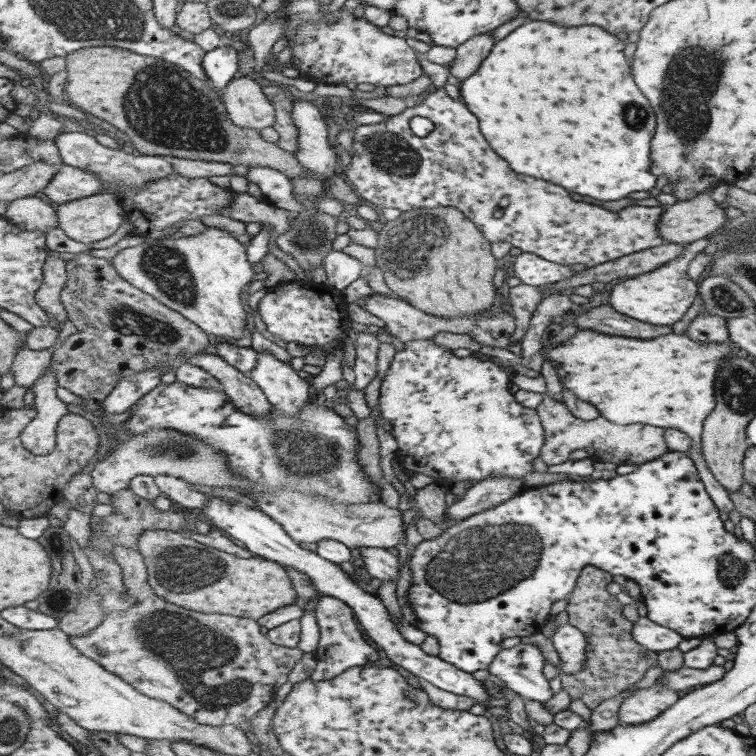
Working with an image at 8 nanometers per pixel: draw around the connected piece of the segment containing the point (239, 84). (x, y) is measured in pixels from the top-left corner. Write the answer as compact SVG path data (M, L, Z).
M239 75L223 90L228 118L246 130L273 127L280 114L264 92L261 77Z

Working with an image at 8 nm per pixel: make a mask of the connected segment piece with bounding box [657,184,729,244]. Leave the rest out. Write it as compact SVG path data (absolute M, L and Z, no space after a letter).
M709 185L707 189L703 189L700 194L690 200L676 202L671 206L663 206L663 213L661 213L659 221L657 221L657 230L659 230L661 238L669 243L691 243L704 238L708 234L713 234L715 230L724 226L725 221L729 220L729 218L725 215L725 210L718 207L710 198L710 192L718 185Z

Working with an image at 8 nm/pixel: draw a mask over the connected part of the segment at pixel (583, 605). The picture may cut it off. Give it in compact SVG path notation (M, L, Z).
M586 566L579 574L578 586L574 592L565 596L568 601L566 611L570 619L569 623L579 627L579 631L585 637L585 667L576 674L559 671L559 678L563 689L570 695L570 698L580 698L589 709L595 708L603 700L621 694L636 682L640 682L644 672L650 666L657 664L657 652L646 650L644 646L634 641L633 624L629 620L621 618L621 604L615 600L616 596L605 590L607 582L612 582L612 576L606 571L595 566Z

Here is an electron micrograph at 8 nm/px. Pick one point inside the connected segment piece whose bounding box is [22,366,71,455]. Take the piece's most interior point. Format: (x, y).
(41, 436)

